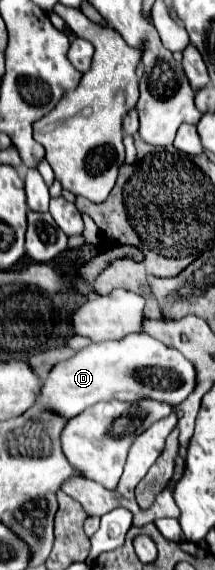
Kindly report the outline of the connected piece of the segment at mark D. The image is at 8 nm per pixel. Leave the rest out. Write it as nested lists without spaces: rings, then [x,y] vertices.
[[[131,333],[119,341],[91,343],[79,349],[71,359],[57,363],[37,395],[39,405],[51,413],[71,419],[99,401],[139,401],[155,399],[179,405],[195,389],[193,365],[173,347],[159,343],[145,333]]]

